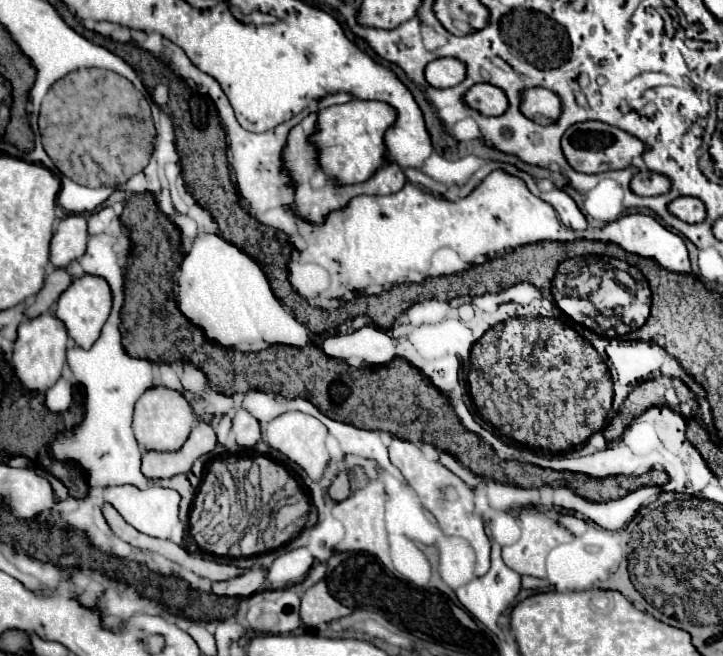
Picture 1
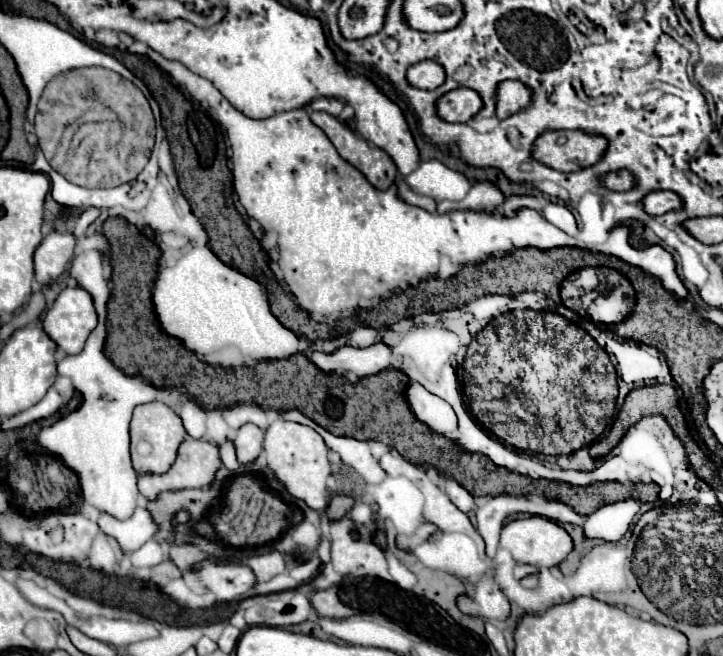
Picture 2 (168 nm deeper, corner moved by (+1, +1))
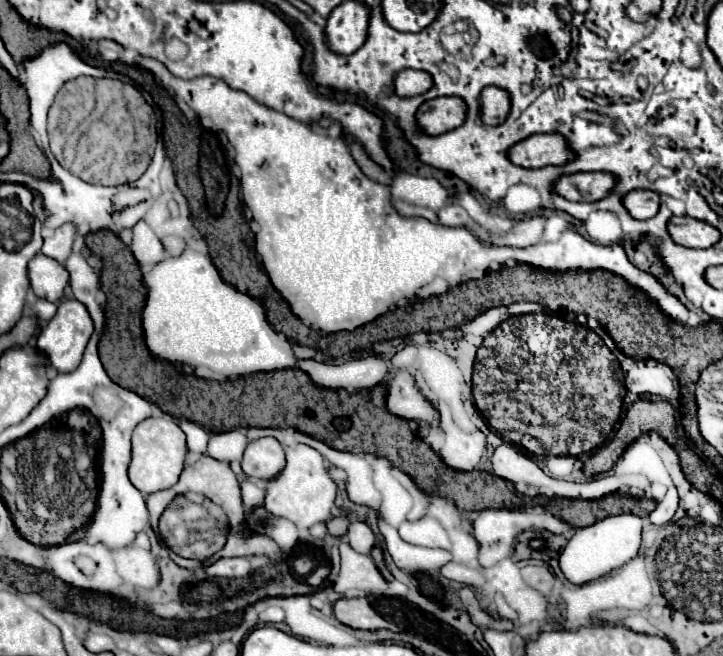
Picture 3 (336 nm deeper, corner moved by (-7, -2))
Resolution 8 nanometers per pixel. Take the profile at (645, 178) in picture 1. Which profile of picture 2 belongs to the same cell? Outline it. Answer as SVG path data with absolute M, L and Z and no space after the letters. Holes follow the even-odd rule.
M616 170L616 172L608 172L602 176L602 186L608 190L630 190L634 186L634 176L628 170Z

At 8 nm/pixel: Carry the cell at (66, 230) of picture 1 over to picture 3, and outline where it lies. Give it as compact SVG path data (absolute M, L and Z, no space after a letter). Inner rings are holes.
M42 253L34 255L28 263L28 277L32 291L48 301L60 301L64 295L64 289L70 283L70 273L68 269L58 263L52 257L46 257Z

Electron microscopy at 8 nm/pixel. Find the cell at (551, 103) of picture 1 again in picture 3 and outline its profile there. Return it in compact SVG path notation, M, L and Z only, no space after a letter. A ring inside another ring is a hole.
M486 87L482 91L482 121L486 125L502 125L510 113L512 99L506 89Z

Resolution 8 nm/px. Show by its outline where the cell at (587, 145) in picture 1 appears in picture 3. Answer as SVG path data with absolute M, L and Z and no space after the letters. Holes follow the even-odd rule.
M544 133L544 135L530 135L528 139L516 143L508 153L512 163L520 167L562 167L576 159L574 149L568 145L564 135L560 133Z

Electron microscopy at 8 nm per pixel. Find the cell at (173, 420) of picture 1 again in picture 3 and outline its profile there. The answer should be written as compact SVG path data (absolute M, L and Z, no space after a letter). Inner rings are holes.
M148 417L134 429L132 435L132 463L128 469L128 477L142 493L160 491L164 487L172 487L178 483L178 477L184 467L184 455L186 455L186 435L180 429L180 425L174 421L174 417Z

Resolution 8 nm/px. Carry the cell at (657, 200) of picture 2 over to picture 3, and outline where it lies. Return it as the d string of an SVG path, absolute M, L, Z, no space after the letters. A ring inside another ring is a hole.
M630 191L626 195L626 209L636 219L656 217L660 211L660 195L656 191Z

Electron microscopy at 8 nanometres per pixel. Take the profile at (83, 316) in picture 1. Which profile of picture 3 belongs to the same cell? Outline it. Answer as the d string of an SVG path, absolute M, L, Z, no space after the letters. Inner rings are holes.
M66 299L58 305L56 315L44 325L36 347L48 355L52 367L56 367L60 373L68 373L80 365L80 359L84 355L84 349L86 349L92 333L94 333L94 321L92 321L88 309L76 299Z

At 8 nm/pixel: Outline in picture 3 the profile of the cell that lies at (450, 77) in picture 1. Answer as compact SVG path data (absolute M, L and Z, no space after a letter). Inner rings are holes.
M404 69L404 71L400 71L400 75L396 75L394 85L396 85L398 95L416 97L416 95L426 93L434 85L434 81L432 81L432 75L428 71Z

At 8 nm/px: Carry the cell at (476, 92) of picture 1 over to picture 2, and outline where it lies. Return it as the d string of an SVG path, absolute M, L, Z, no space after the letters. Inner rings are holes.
M456 88L436 100L436 114L448 122L468 122L480 108L482 100L470 88Z

